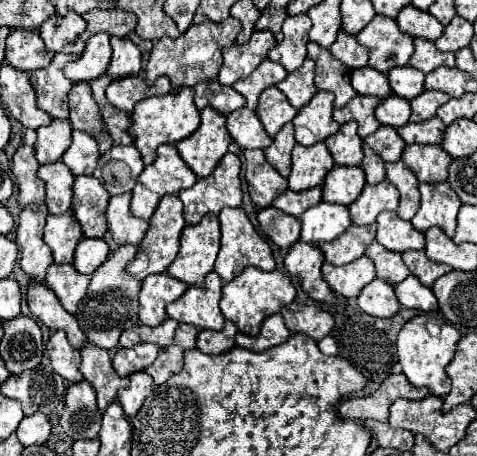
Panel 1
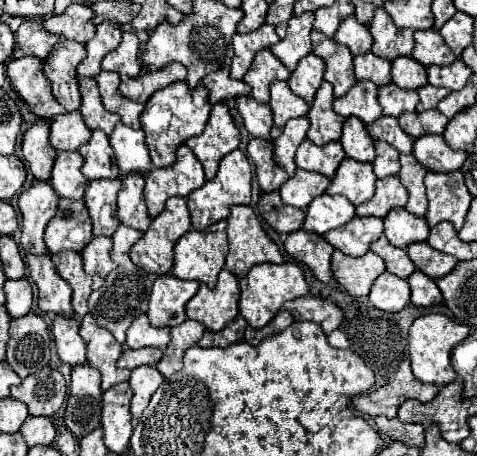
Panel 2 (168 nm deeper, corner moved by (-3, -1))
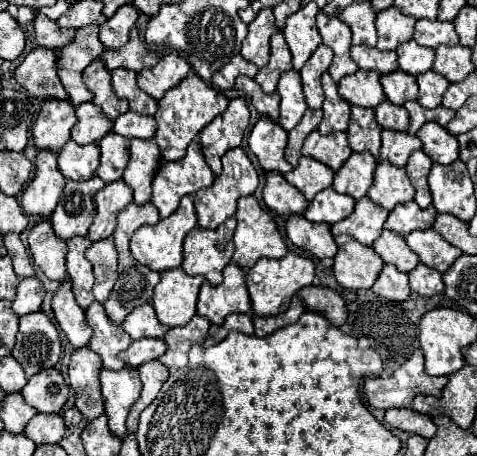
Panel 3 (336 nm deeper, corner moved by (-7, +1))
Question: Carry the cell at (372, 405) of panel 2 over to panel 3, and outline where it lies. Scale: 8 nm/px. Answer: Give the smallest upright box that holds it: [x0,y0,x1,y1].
[364,349,448,411]

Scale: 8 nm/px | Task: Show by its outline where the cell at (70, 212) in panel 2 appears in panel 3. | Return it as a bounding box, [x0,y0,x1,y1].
[50,175,104,241]

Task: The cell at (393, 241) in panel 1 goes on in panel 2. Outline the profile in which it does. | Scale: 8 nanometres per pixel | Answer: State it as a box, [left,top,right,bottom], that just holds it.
[384,209,428,249]

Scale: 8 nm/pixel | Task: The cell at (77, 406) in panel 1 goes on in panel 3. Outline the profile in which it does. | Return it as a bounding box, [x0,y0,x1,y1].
[70,349,104,421]

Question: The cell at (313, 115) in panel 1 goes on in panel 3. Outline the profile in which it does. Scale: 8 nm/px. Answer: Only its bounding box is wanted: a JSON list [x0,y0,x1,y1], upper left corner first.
[318,73,350,135]

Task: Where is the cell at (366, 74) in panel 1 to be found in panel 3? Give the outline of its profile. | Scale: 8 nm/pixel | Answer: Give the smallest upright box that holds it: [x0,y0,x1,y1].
[350,45,400,75]

